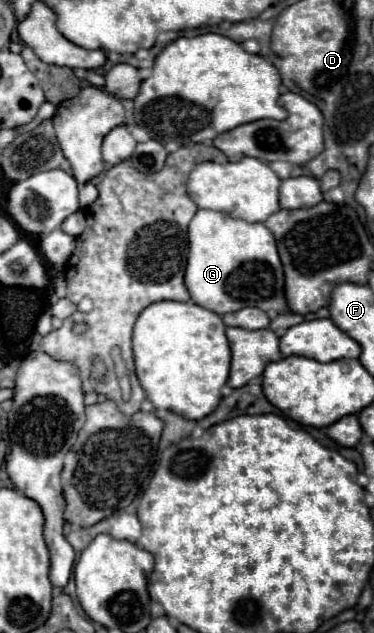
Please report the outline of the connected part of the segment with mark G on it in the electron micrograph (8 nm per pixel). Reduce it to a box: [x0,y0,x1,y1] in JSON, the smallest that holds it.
[184,209,290,315]

